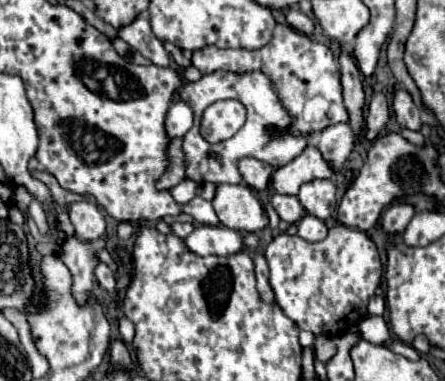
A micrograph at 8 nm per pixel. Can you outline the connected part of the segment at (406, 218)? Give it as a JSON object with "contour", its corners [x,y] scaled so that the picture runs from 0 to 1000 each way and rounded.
{"contour":[[[883,533],[865,554],[856,591],[861,591],[865,612],[874,612],[874,617],[901,612],[915,596],[915,585],[924,580],[928,564],[933,564],[933,543],[928,538],[919,538],[919,533]]]}

